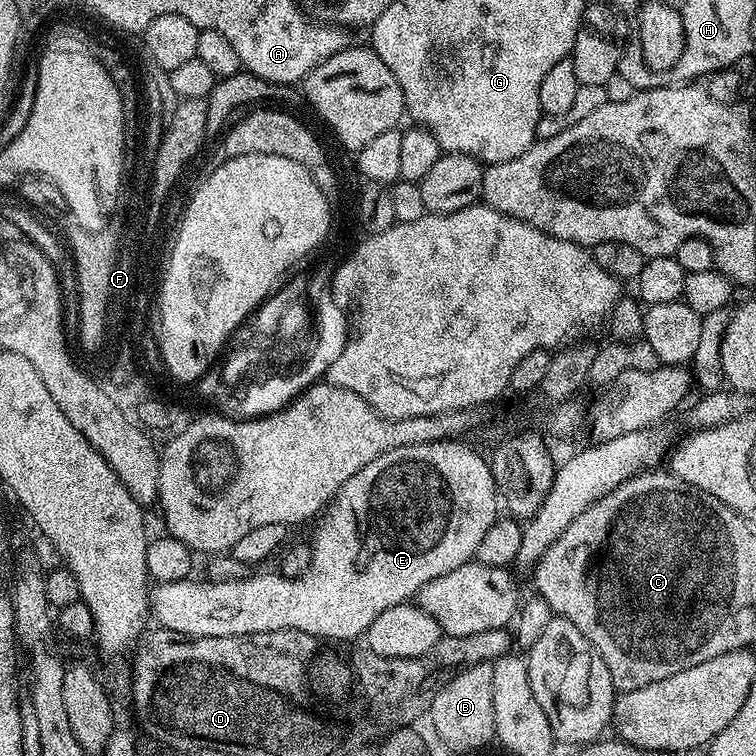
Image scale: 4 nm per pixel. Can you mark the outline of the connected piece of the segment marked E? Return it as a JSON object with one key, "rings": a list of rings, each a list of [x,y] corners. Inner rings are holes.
{"rings":[[[449,438],[438,442],[426,442],[418,446],[398,446],[394,450],[386,450],[386,454],[374,458],[374,462],[366,462],[366,466],[362,466],[362,470],[358,470],[354,478],[350,478],[337,490],[336,497],[323,517],[324,525],[317,530],[316,540],[311,541],[310,566],[298,579],[291,580],[272,571],[273,573],[264,572],[261,576],[245,574],[236,580],[189,578],[178,582],[160,582],[150,592],[150,612],[154,620],[157,620],[155,623],[161,628],[169,628],[170,631],[183,636],[245,636],[262,631],[293,628],[305,631],[306,634],[317,637],[321,641],[352,640],[355,636],[363,637],[367,633],[370,622],[374,622],[374,618],[378,618],[382,610],[411,601],[419,593],[420,588],[426,586],[426,582],[434,582],[434,578],[442,578],[442,574],[450,574],[450,570],[458,570],[458,566],[473,563],[478,546],[482,546],[482,538],[486,535],[486,530],[490,530],[490,526],[498,518],[498,512],[496,512],[498,493],[492,477],[491,463],[485,457],[483,460],[474,449],[459,444],[460,442],[459,439]]]}

